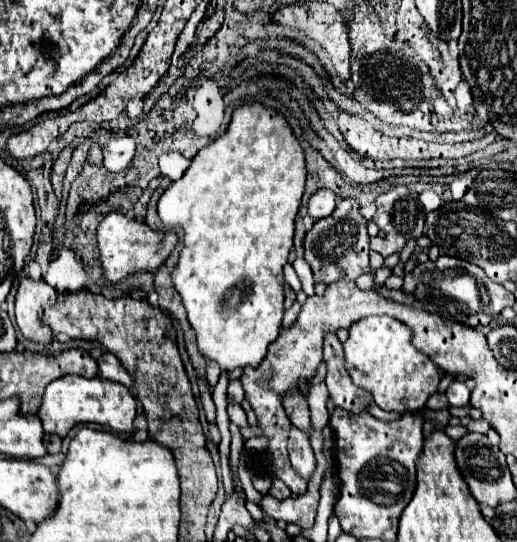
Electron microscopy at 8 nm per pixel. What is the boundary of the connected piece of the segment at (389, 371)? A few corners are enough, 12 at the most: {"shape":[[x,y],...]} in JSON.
{"shape":[[390,316],[352,324],[352,382],[388,412],[420,410],[438,368]]}

